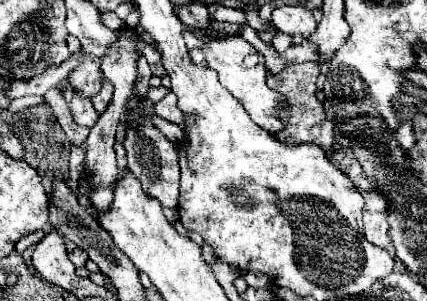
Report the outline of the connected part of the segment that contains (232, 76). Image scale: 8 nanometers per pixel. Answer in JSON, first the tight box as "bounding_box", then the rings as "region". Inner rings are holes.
{"bounding_box":[202,36,288,134],"region":[[[226,36],[218,40],[210,40],[202,46],[202,52],[206,56],[206,62],[210,68],[214,68],[220,74],[220,84],[230,90],[230,94],[244,106],[250,120],[262,128],[266,128],[270,134],[276,134],[284,128],[284,120],[278,116],[278,112],[288,110],[288,102],[280,92],[274,92],[266,84],[266,60],[264,56],[248,44],[242,36]]]}

